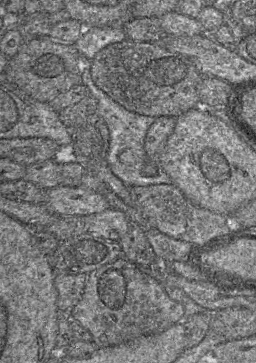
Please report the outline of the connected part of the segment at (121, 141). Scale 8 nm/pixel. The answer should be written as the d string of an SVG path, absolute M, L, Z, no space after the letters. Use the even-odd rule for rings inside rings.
M82 66L82 84L97 100L97 113L105 121L109 129L109 148L106 161L113 172L127 187L147 186L156 184L173 184L173 180L162 170L159 161L159 172L154 176L143 175L143 167L148 158L144 148L146 133L155 121L155 117L141 115L127 110L103 92L92 80L91 73Z

